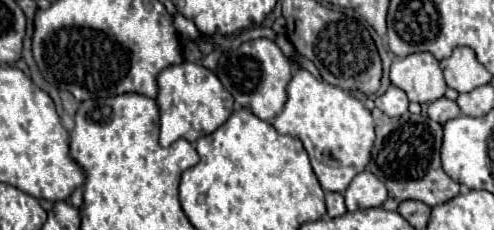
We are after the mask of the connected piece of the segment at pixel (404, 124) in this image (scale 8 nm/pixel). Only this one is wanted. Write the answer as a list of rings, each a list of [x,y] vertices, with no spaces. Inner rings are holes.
[[[381,110],[371,112],[375,118],[375,146],[371,150],[369,170],[387,186],[389,200],[383,204],[385,210],[395,210],[403,200],[419,200],[427,206],[443,204],[459,194],[459,182],[451,180],[439,160],[441,124],[423,118],[421,114],[403,114],[399,118],[389,118]]]

